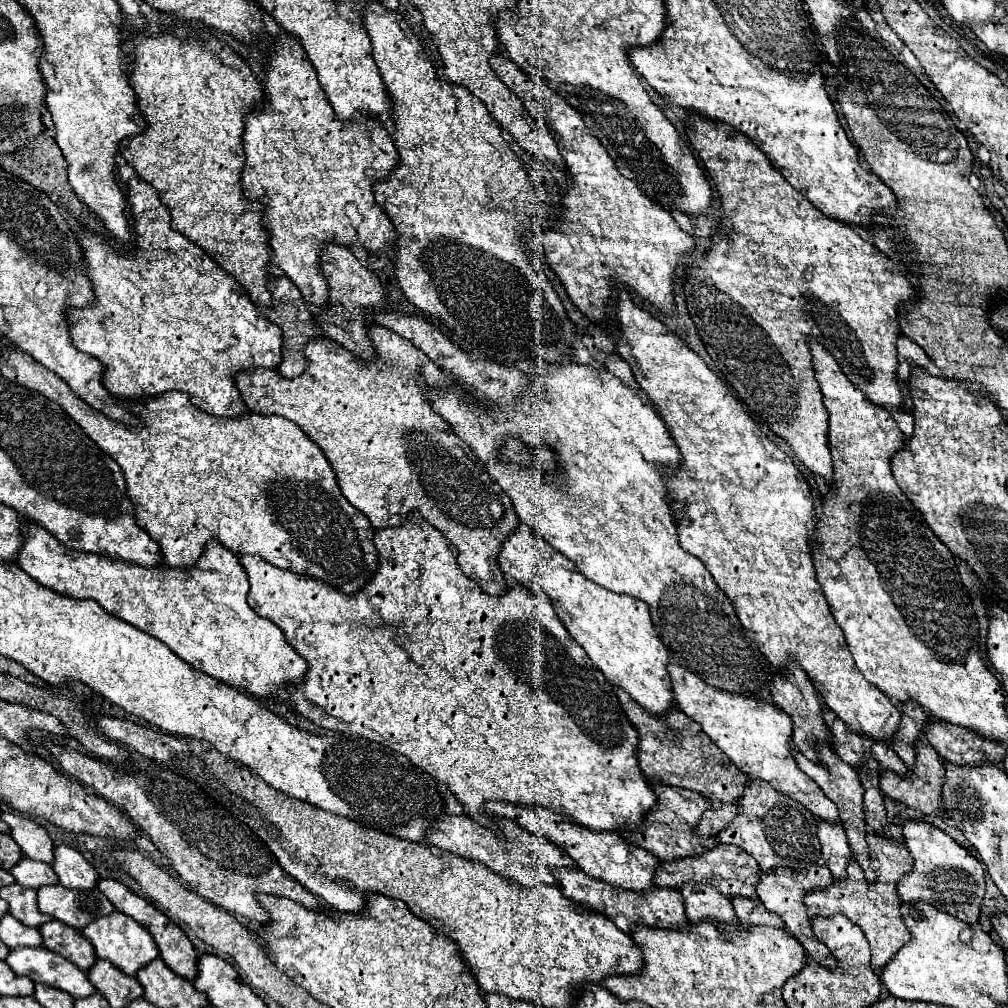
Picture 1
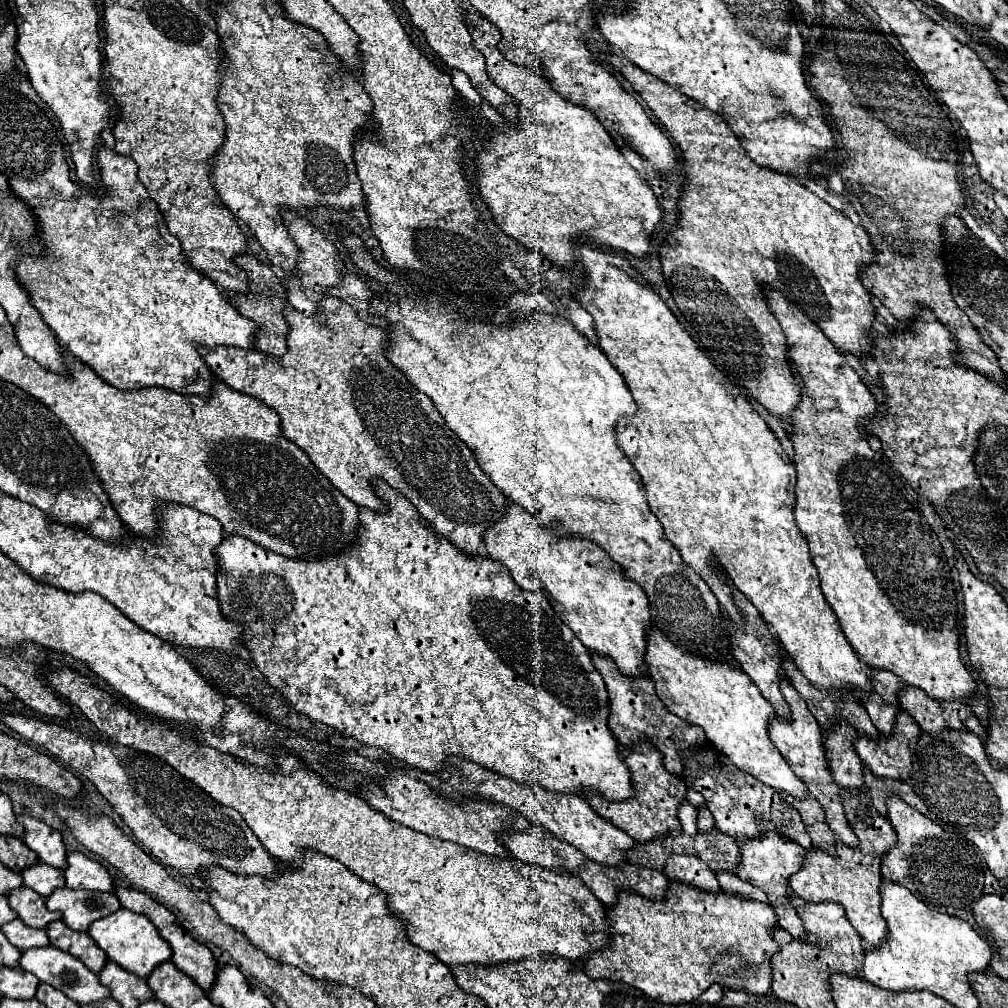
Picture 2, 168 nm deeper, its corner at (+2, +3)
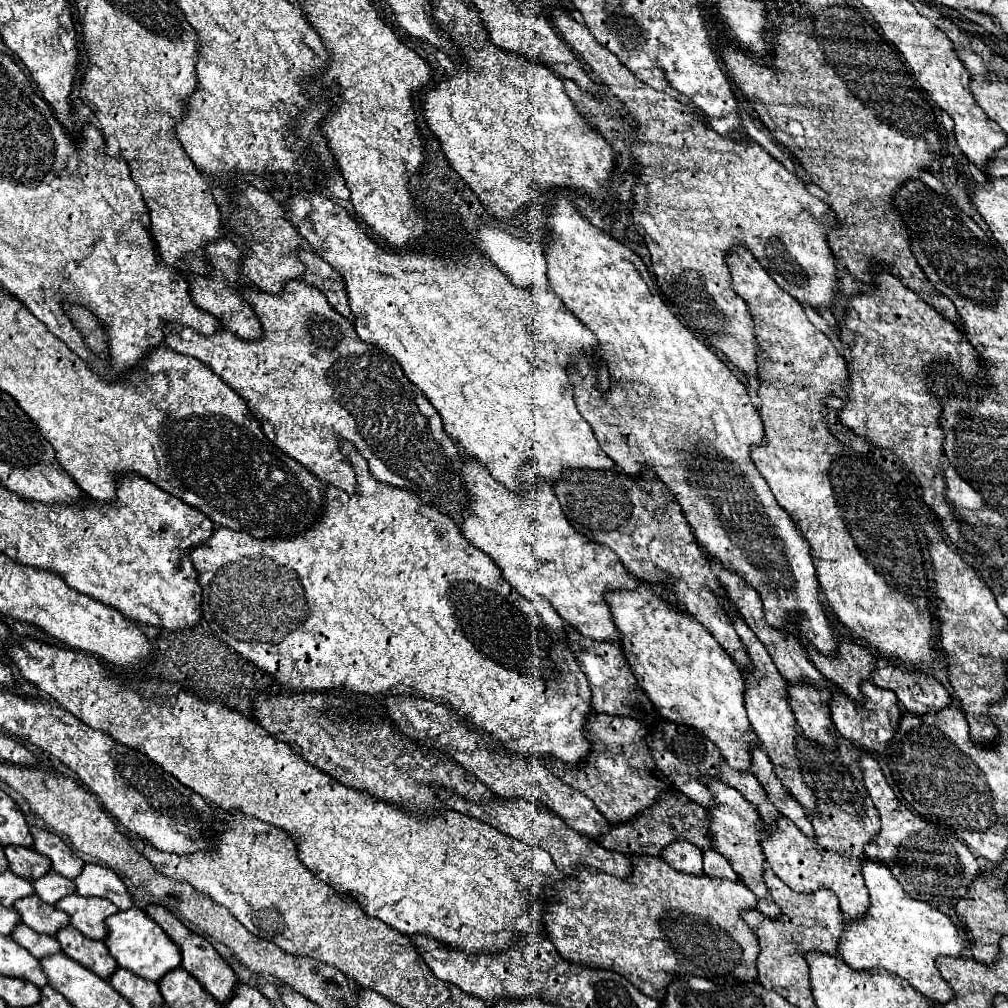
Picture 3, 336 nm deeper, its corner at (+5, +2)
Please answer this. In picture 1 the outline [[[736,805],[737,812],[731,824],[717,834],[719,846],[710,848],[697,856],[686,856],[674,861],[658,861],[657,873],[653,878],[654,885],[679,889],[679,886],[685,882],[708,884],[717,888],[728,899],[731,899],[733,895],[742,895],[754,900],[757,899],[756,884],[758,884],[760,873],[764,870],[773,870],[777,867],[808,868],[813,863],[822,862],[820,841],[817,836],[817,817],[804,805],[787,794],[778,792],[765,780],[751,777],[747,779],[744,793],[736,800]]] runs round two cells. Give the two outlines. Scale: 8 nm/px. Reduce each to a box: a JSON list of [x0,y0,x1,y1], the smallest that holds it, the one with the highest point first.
[[717,777,822,871],[653,844,763,900]]

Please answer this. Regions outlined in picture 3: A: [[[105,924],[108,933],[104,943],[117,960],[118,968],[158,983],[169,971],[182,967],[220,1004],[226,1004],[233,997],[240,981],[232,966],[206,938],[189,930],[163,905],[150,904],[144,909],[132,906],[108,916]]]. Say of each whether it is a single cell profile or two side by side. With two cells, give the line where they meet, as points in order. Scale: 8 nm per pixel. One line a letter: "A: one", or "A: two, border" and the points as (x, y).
A: two, border (144, 909), (180, 950), (181, 966)

